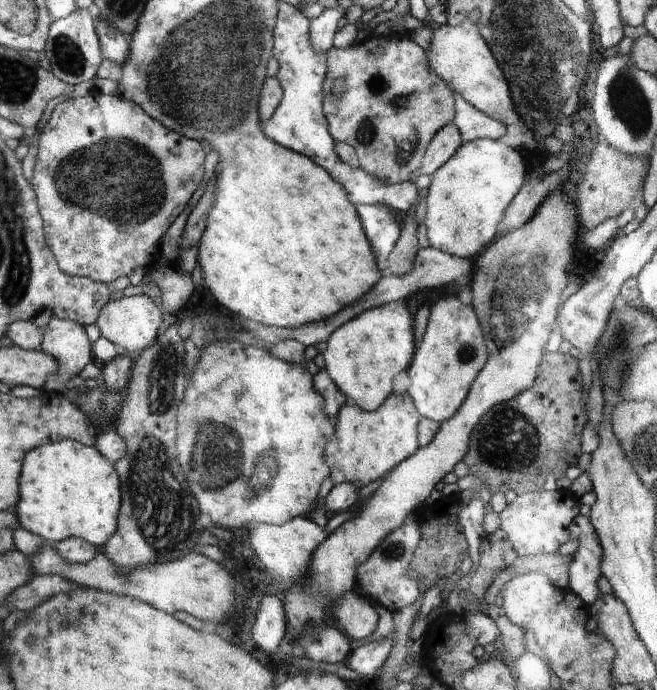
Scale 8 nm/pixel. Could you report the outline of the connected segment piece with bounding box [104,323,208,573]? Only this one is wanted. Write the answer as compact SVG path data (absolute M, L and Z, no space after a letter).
M170 324L157 334L156 340L145 348L136 364L133 364L131 378L123 393L122 409L115 423L115 431L126 443L125 455L114 463L121 489L122 500L114 534L104 543L105 555L115 567L127 573L144 563L169 562L193 552L200 542L207 521L199 509L197 500L186 488L186 478L180 468L175 450L177 439L177 405L184 398L187 385L185 370L185 341L178 333L179 326Z

